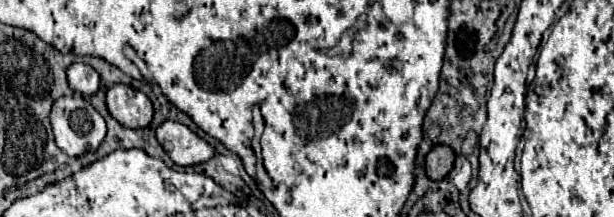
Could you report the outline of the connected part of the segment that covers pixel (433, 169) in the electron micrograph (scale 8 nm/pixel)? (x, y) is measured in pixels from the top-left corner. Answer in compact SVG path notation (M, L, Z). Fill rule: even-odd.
M435 145L431 149L431 153L427 155L427 161L425 161L427 177L433 181L445 179L449 175L449 171L453 169L453 163L455 163L453 149L445 147L445 145ZM445 157L447 157L447 165L445 165Z

